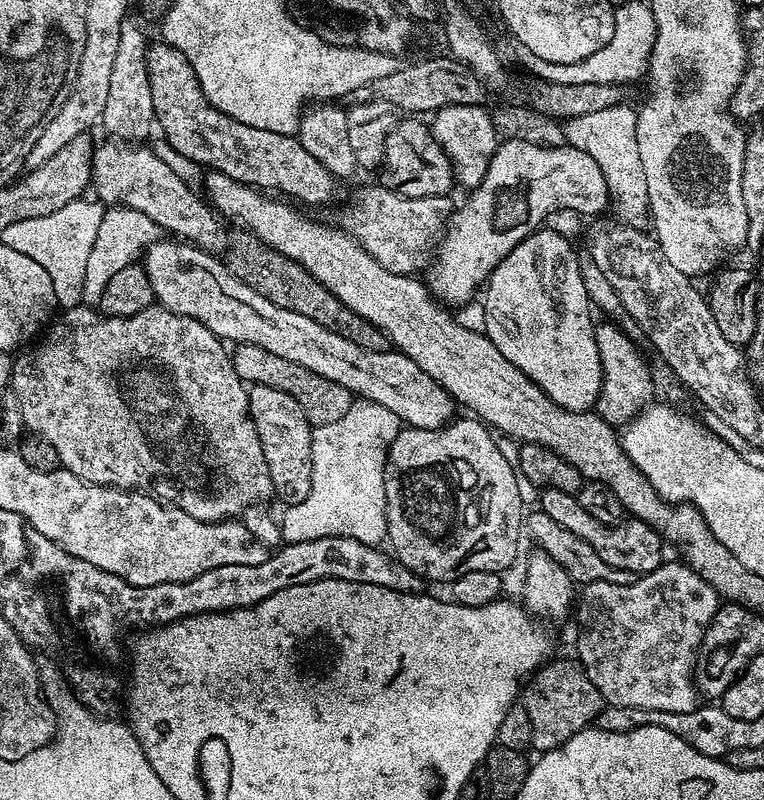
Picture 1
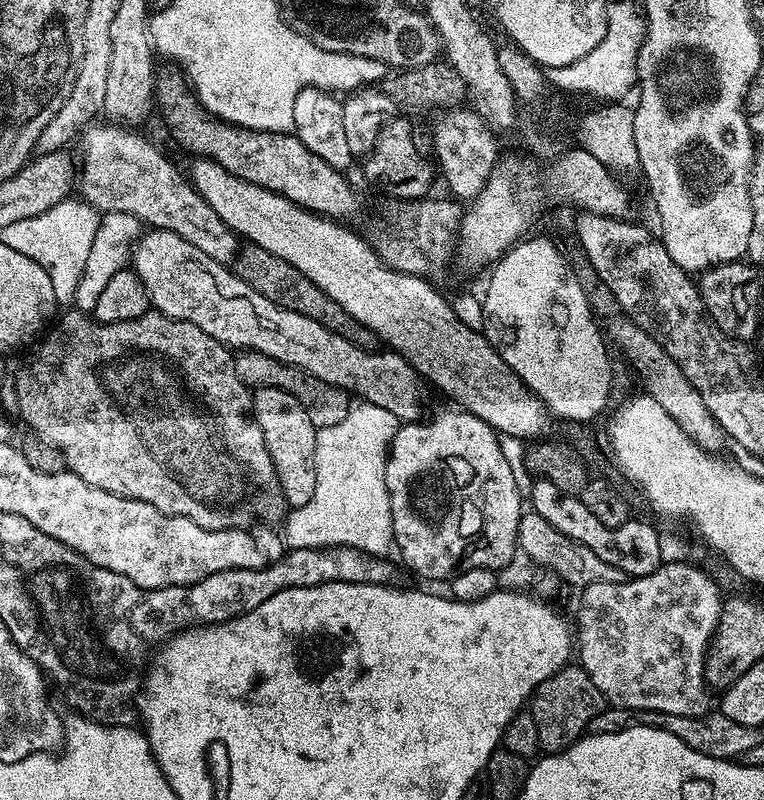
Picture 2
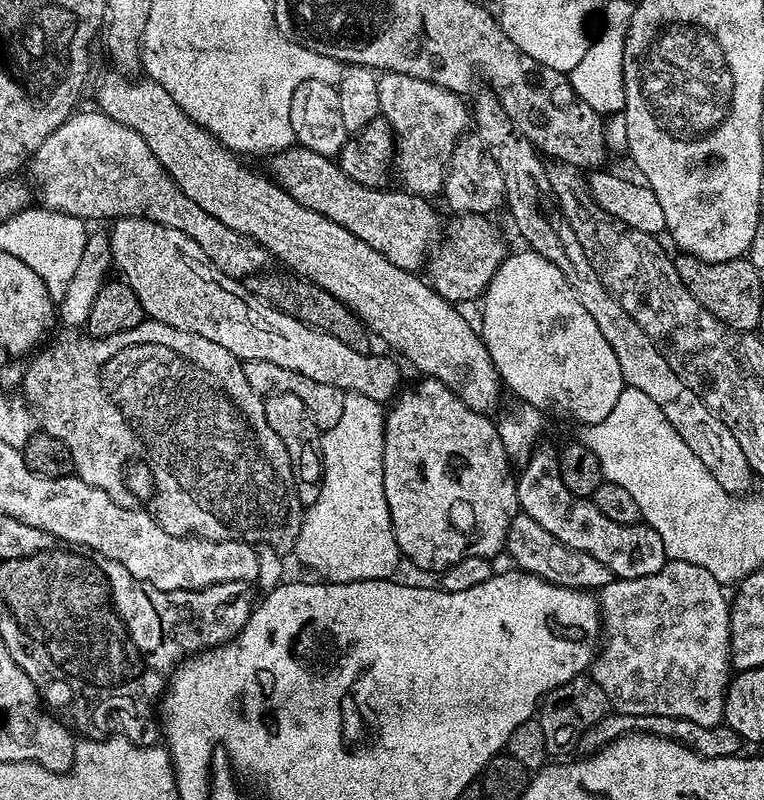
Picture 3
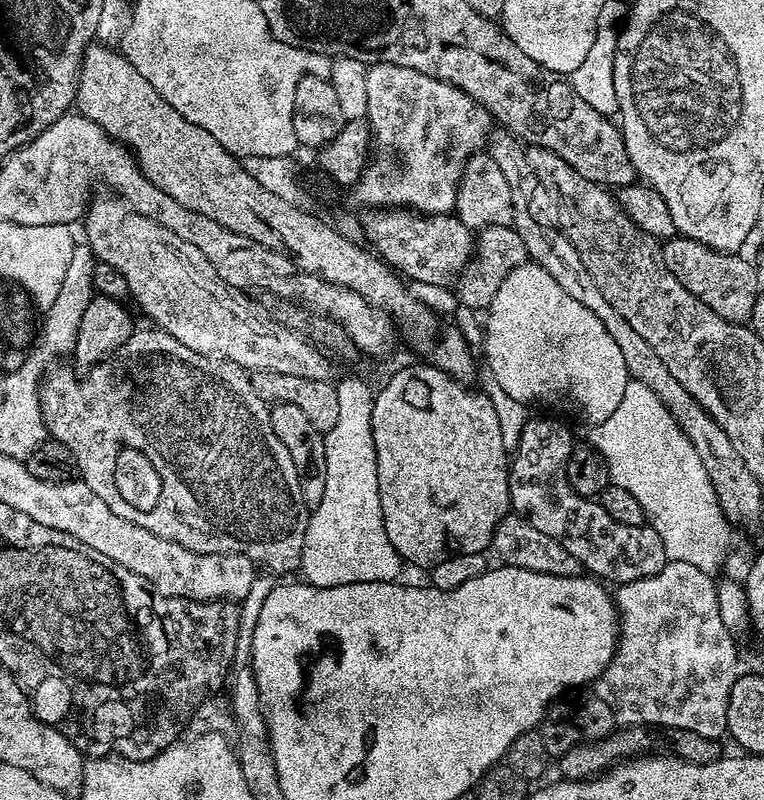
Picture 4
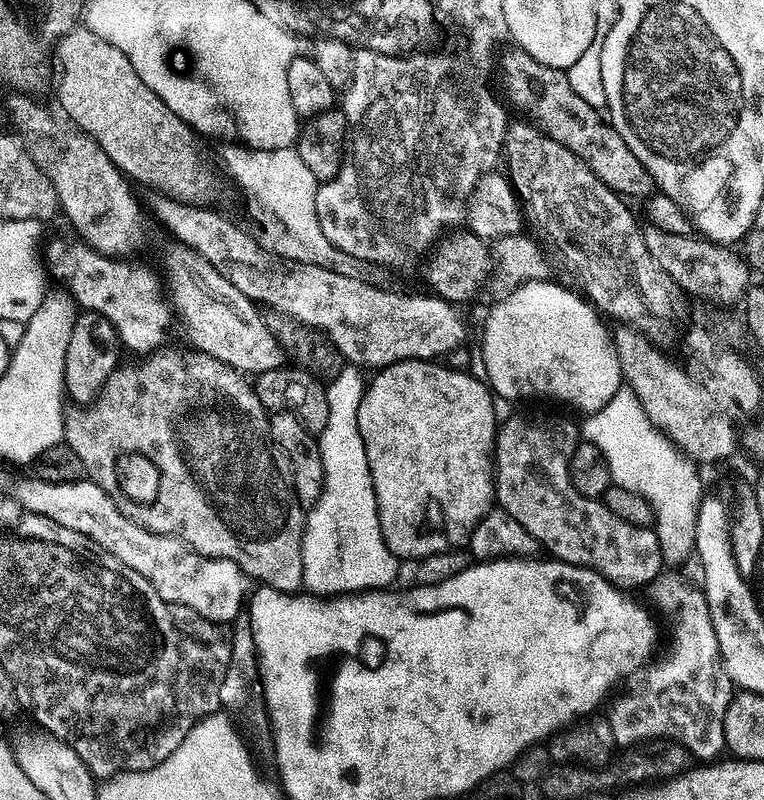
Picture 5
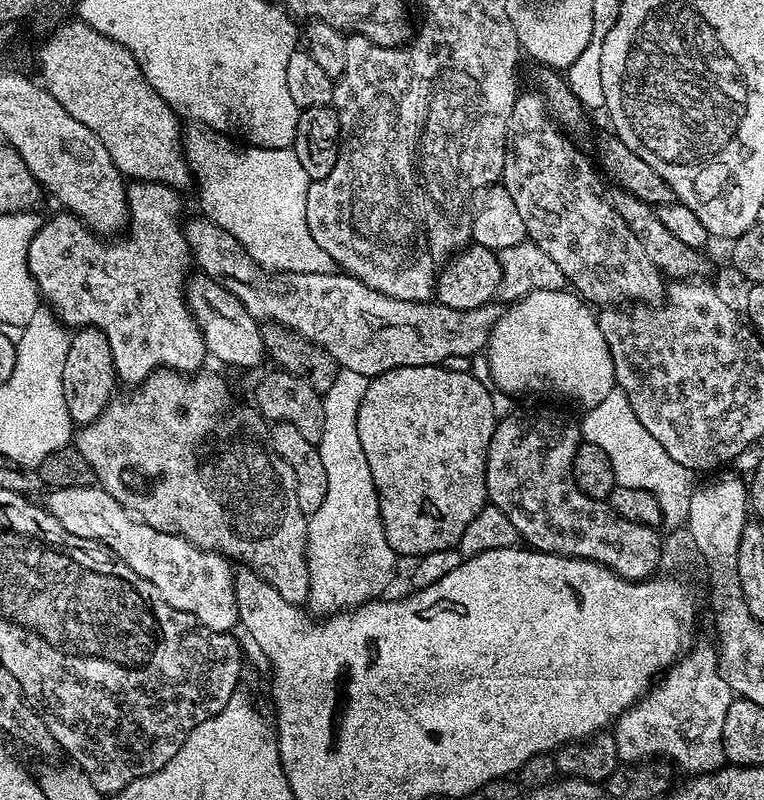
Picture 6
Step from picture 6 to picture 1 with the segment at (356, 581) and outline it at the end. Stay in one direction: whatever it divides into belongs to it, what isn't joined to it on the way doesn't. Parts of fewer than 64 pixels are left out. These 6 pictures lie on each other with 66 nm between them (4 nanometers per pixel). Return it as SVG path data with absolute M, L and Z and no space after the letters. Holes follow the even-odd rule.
M372 400L356 403L338 422L313 427L310 494L302 502L283 509L284 517L279 517L278 523L284 544L331 536L345 536L377 546L387 541L384 467L388 448L396 437L392 432L392 414L386 406L378 406Z

